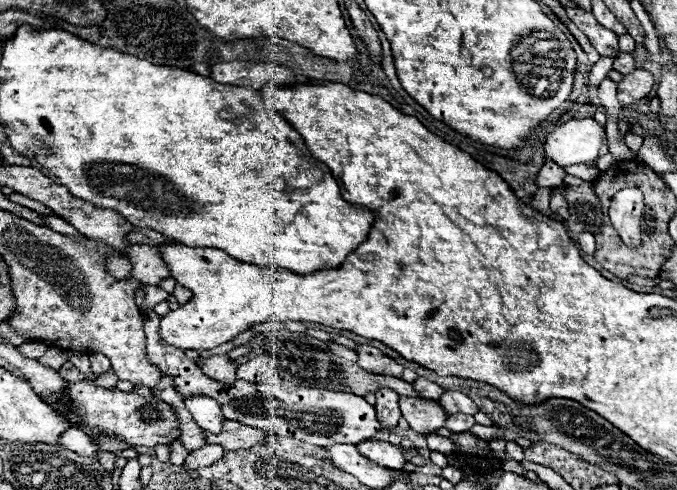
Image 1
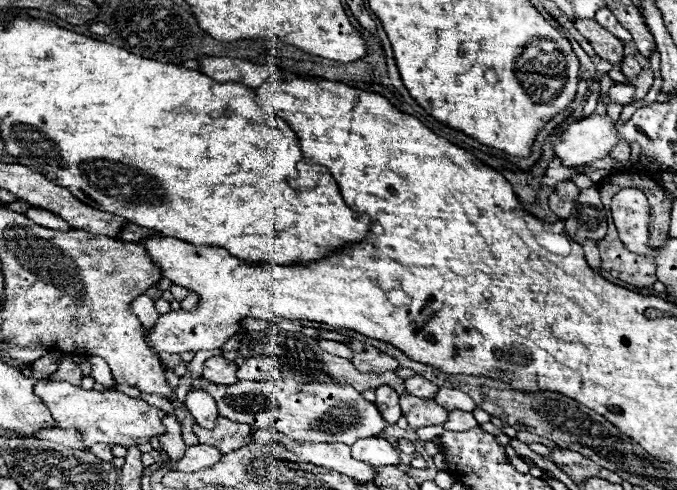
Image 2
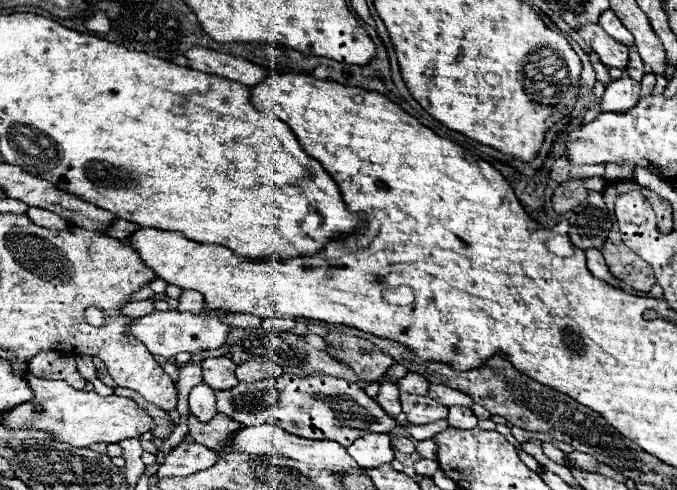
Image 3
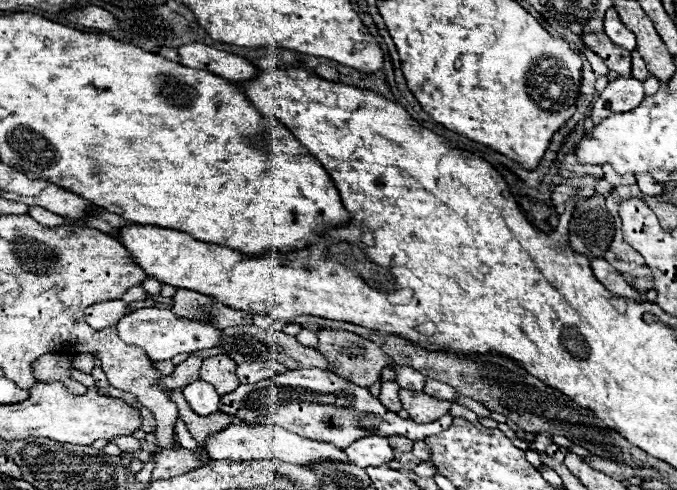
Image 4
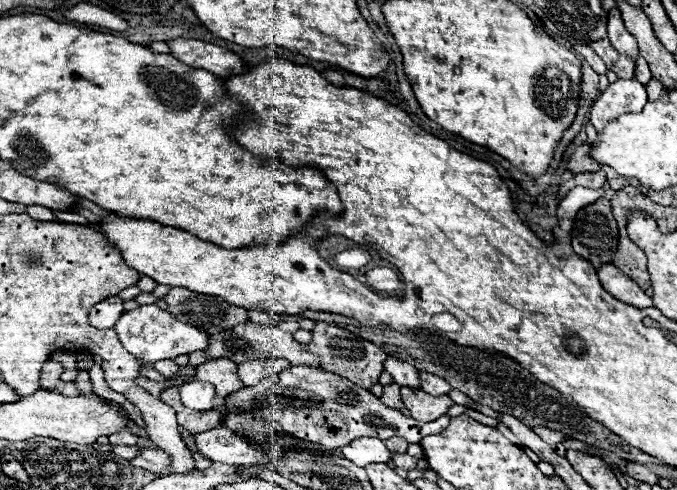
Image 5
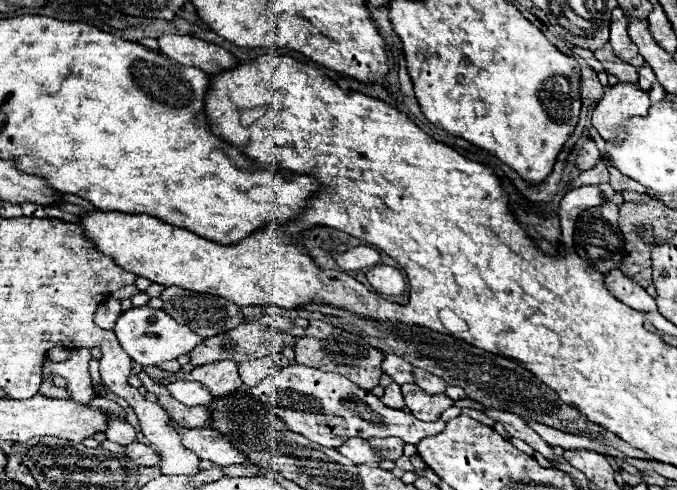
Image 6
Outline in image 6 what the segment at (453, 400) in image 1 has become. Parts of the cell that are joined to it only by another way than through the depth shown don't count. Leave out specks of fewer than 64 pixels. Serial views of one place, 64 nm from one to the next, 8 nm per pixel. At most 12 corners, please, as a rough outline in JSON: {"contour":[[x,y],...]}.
{"contour":[[414,368],[416,384],[428,394],[444,394],[448,384]]}

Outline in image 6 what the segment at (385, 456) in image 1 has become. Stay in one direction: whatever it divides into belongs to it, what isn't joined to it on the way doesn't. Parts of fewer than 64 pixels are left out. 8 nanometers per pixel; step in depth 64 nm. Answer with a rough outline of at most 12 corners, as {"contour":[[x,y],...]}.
{"contour":[[364,438],[346,440],[338,452],[354,464],[378,462]]}

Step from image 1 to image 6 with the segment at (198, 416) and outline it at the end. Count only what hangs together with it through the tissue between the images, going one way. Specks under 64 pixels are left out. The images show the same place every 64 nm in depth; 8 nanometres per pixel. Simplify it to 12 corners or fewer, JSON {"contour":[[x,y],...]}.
{"contour":[[178,380],[166,386],[186,406],[208,406],[204,384]]}

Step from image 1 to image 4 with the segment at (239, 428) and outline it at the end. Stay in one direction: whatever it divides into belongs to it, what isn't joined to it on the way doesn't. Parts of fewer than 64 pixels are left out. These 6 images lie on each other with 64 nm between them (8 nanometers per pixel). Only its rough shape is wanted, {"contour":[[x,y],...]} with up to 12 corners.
{"contour":[[172,392],[192,438],[206,444],[212,434],[232,426],[232,416],[198,416],[180,392]]}

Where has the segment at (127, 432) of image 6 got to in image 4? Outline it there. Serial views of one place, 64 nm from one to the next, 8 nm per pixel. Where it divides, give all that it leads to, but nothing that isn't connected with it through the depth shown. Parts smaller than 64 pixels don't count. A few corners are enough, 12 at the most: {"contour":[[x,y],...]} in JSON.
{"contour":[[118,436],[112,440],[124,452],[140,450],[134,436]]}

